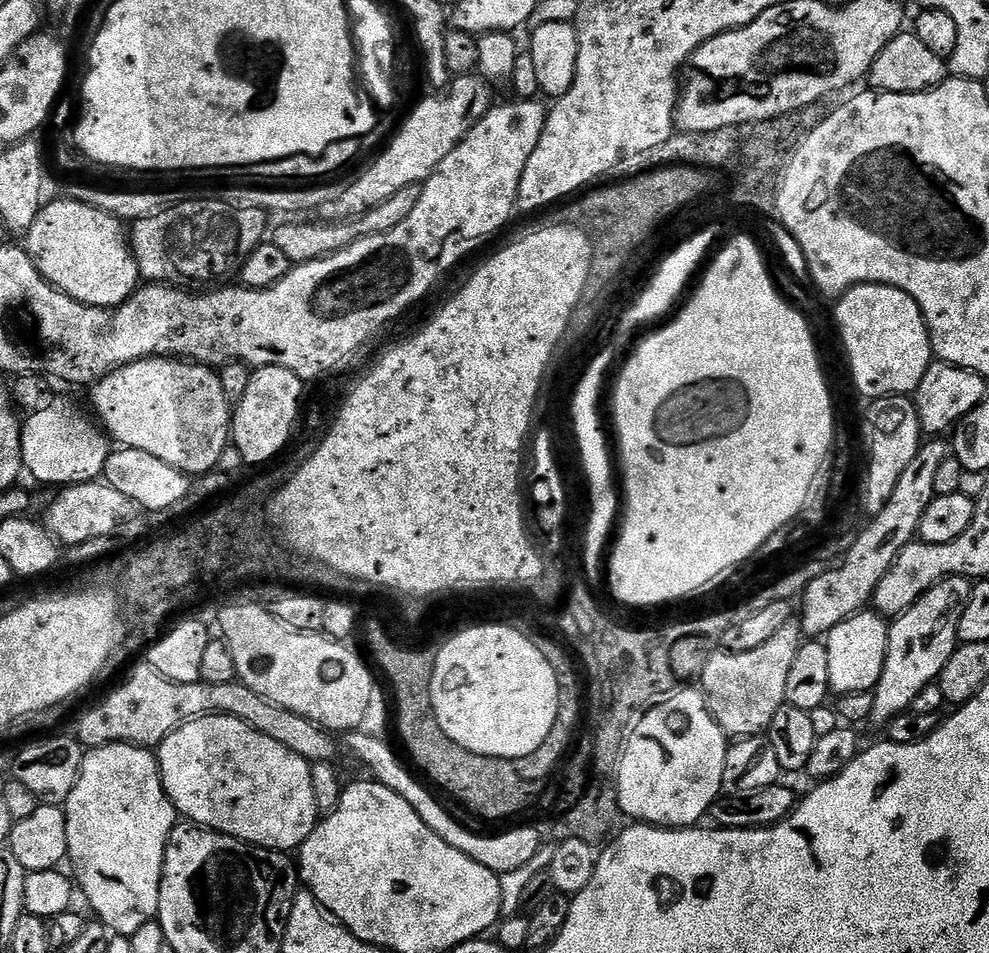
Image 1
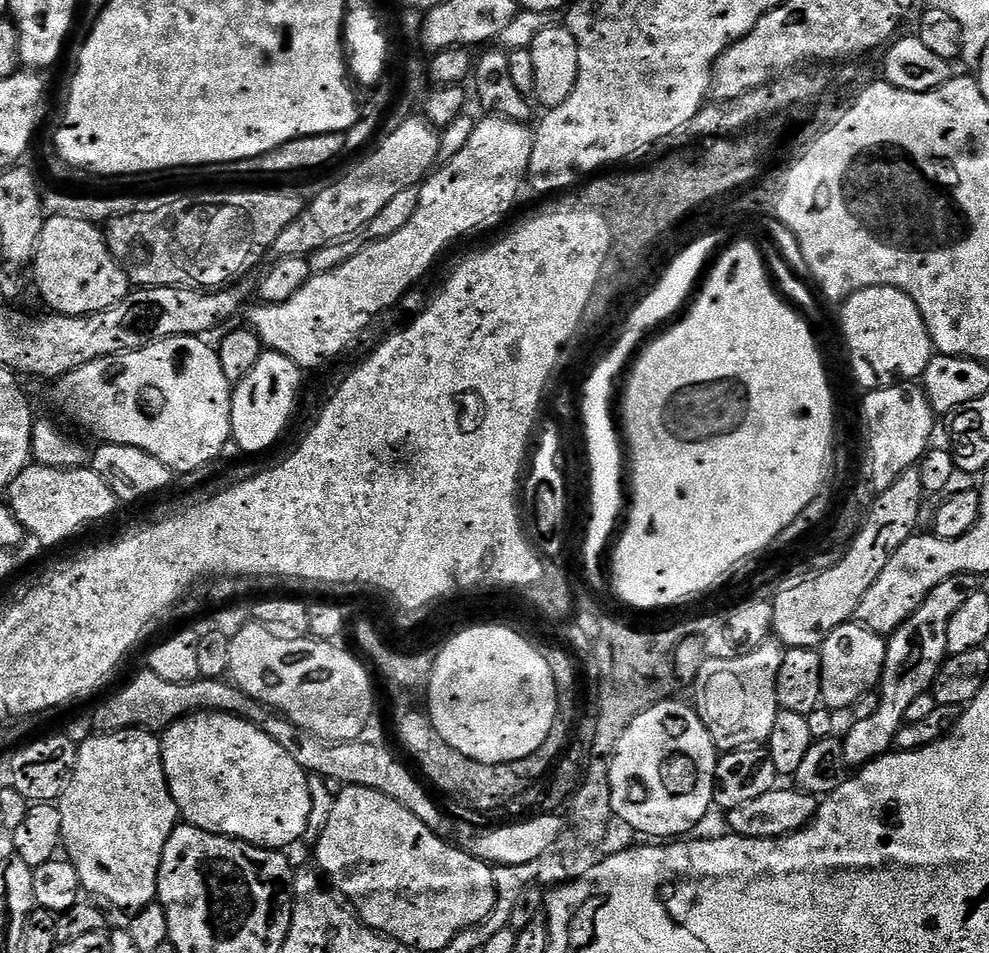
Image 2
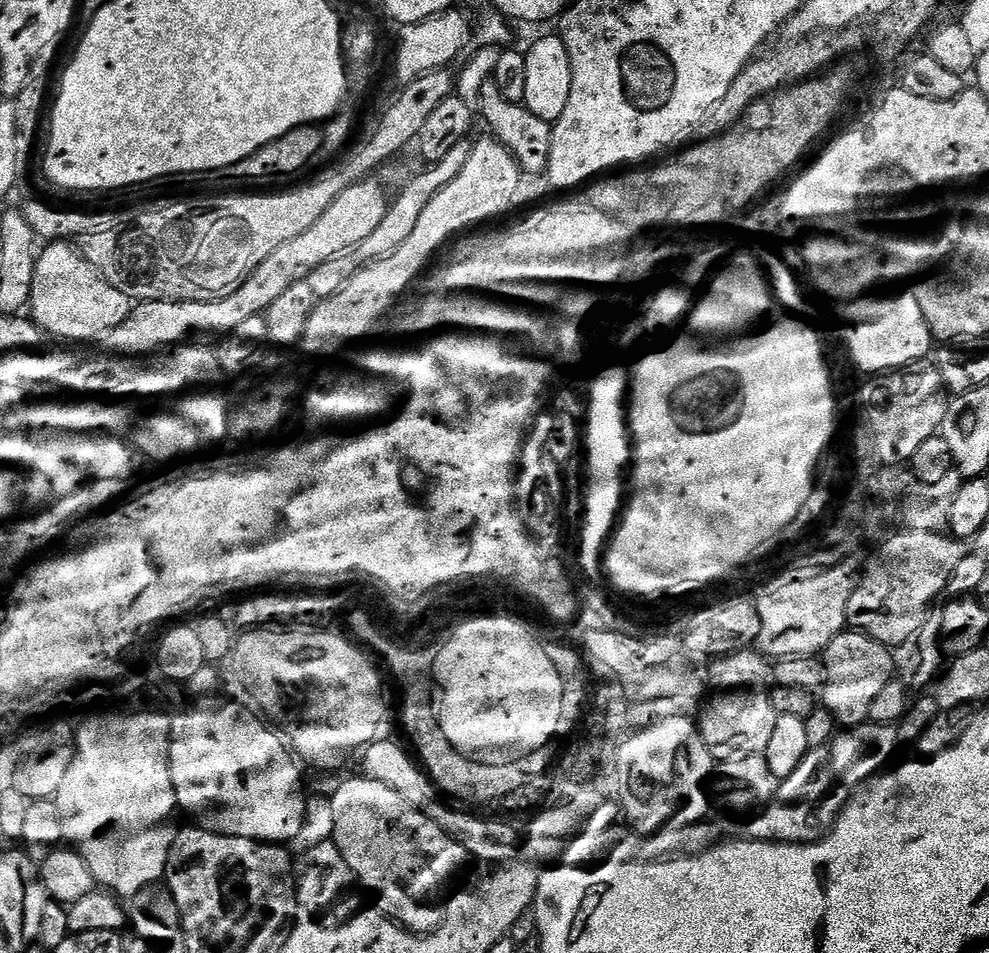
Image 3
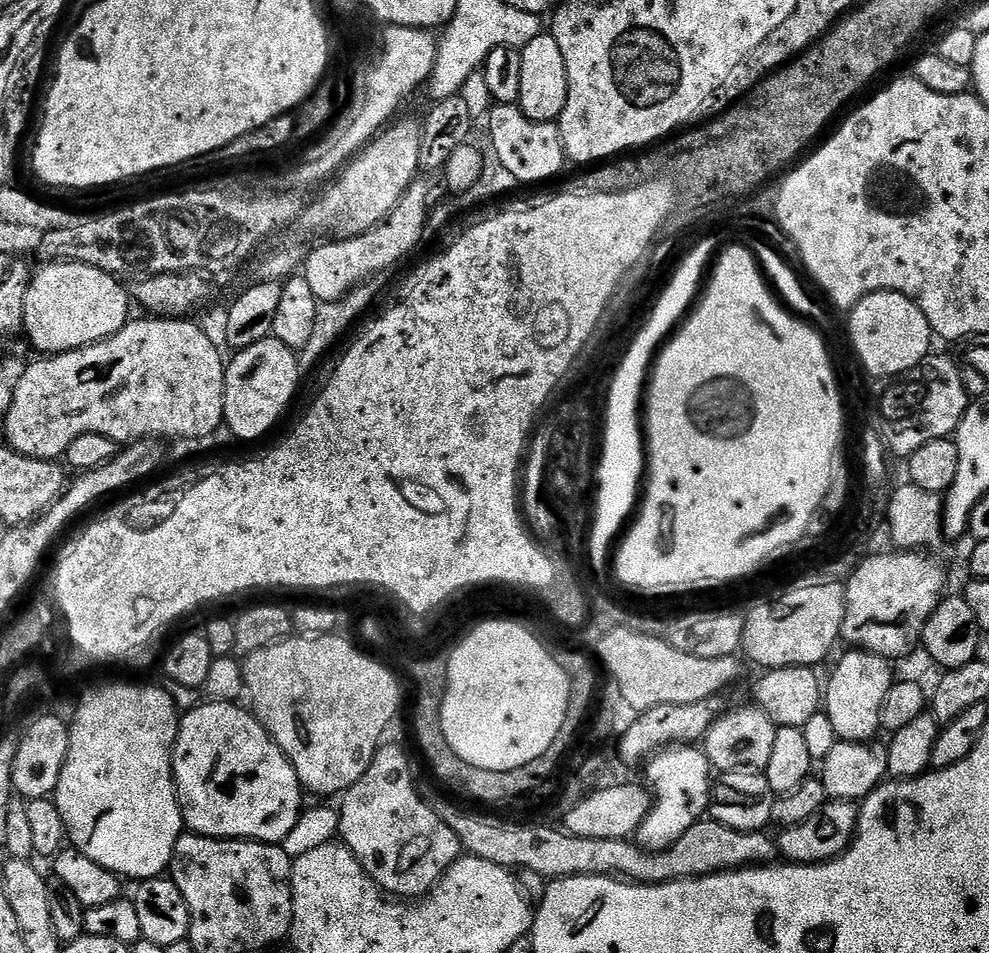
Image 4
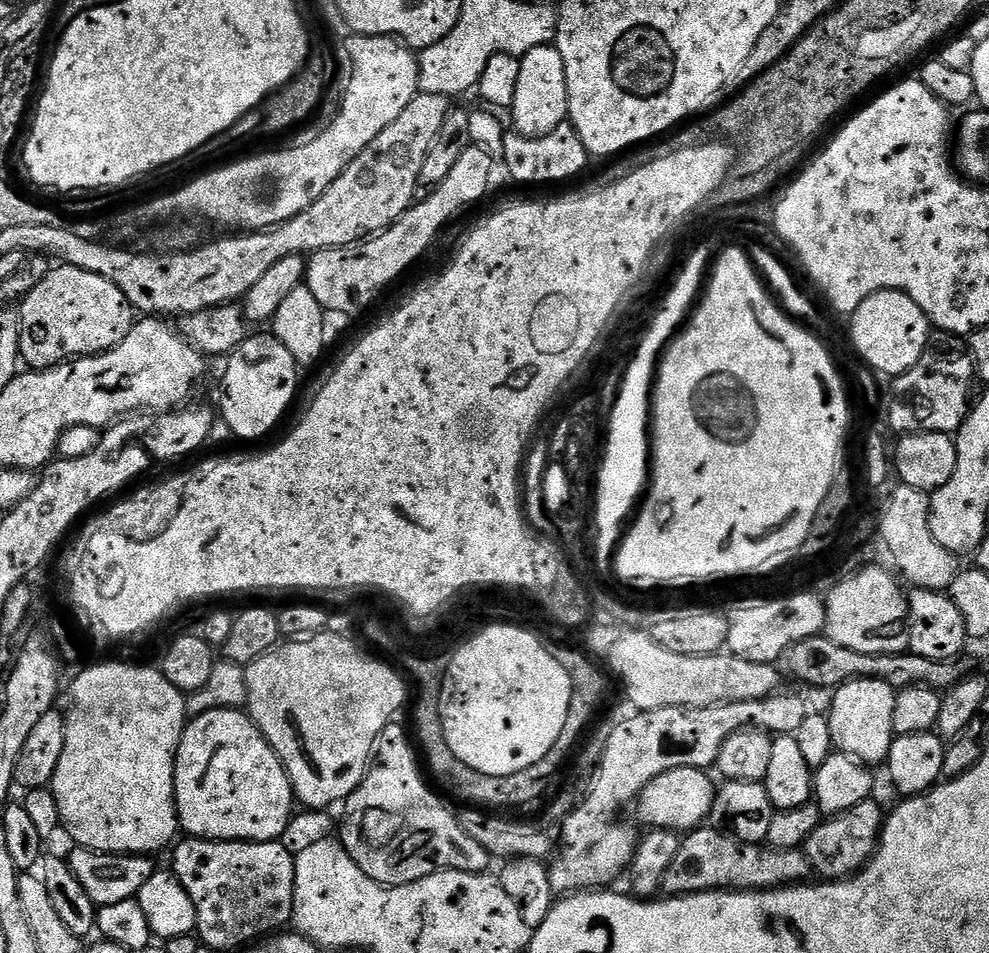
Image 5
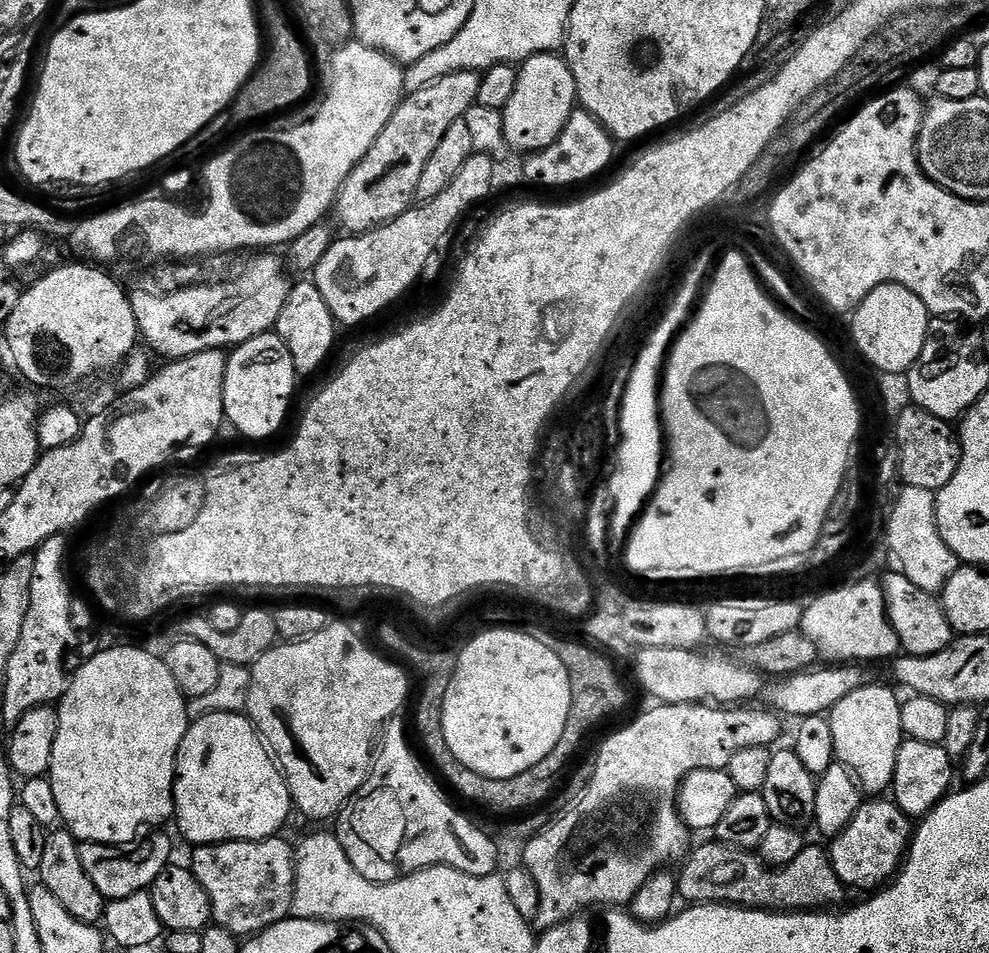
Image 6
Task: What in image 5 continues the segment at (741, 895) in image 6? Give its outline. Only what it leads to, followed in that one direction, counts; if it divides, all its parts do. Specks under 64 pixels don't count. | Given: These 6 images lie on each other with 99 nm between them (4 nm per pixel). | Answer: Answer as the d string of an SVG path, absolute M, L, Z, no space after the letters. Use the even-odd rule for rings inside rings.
M701 826L681 839L678 854L674 854L674 862L670 862L670 870L664 875L663 891L673 897L721 890L775 890L807 881L812 875L803 851L787 852L764 844L747 844L715 826Z

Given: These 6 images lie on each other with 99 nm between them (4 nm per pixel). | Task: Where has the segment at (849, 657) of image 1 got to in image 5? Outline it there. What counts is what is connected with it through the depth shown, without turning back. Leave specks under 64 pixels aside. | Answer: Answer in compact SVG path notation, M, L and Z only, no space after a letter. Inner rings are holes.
M851 680L831 693L832 709L826 712L830 722L832 746L837 753L853 756L865 766L883 765L894 739L892 723L897 689L885 680Z

